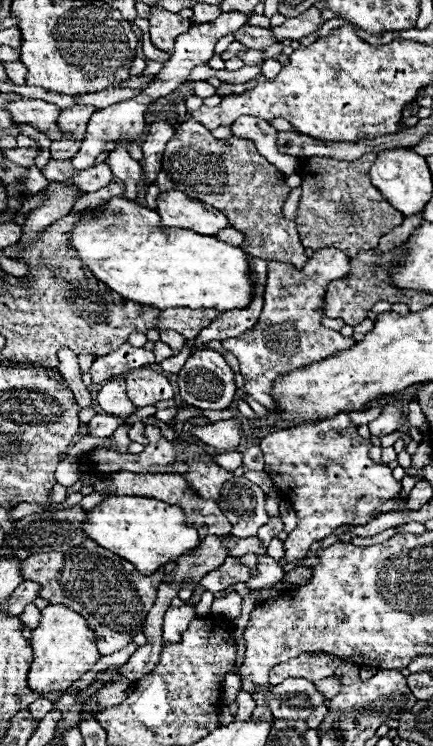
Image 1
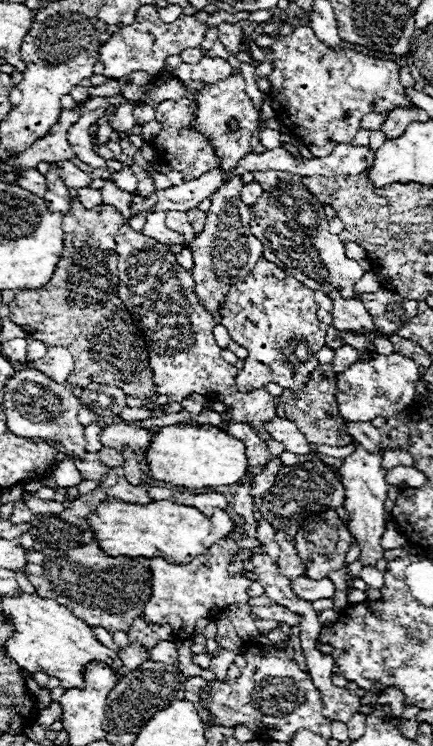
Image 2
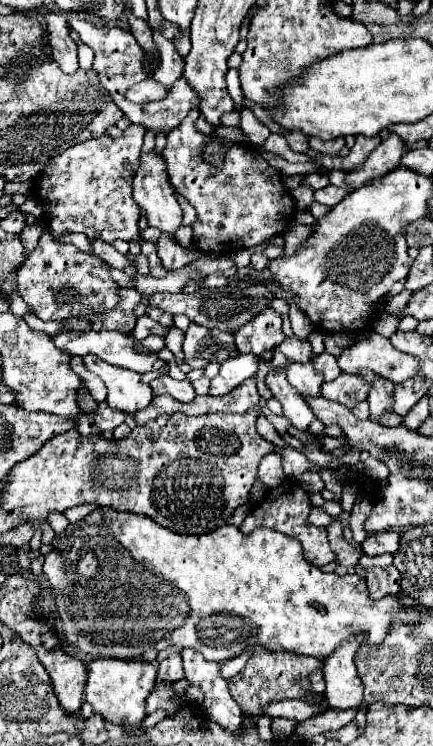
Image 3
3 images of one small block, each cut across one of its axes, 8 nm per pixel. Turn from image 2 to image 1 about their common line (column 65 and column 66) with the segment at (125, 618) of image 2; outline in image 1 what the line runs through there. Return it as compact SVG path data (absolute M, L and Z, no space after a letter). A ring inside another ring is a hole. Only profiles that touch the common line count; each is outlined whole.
M84 540L70 550L32 552L22 562L22 576L24 580L42 584L42 590L38 592L40 598L46 598L50 604L66 604L80 612L94 628L102 656L126 648L134 636L142 632L144 618L154 606L156 590L164 580L162 570L144 576L128 564L128 560L120 560L120 556L100 548L94 540Z

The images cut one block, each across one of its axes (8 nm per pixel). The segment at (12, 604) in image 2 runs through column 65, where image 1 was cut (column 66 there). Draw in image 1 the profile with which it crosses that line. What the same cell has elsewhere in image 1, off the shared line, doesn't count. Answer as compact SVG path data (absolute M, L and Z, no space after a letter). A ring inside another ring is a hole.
M48 604L42 610L40 624L32 630L32 650L34 660L28 672L28 686L40 694L66 690L100 660L94 630L88 628L88 622L78 612L64 604Z

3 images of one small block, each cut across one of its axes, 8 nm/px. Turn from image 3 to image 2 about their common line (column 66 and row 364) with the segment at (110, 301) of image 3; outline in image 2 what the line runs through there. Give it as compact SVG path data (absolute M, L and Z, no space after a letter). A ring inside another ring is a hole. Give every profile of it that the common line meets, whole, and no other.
M260 258L256 266L248 272L248 276L242 282L232 284L228 294L224 296L224 308L220 308L222 314L222 326L226 326L230 338L244 346L248 350L248 358L244 360L244 368L236 376L236 384L240 392L264 388L268 382L280 384L282 388L290 388L294 392L300 392L300 388L306 386L306 382L312 378L314 370L318 368L316 354L326 344L326 332L332 328L332 300L322 290L312 290L298 282L292 274L284 272L276 264Z

